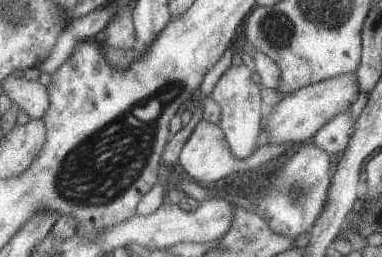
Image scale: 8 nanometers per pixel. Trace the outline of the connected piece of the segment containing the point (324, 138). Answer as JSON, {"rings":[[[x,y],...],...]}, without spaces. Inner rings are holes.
{"rings":[[[349,109],[342,113],[336,113],[328,123],[324,123],[316,131],[310,141],[336,159],[348,145],[350,135],[354,131],[354,123],[355,121],[352,121],[352,117],[350,117]]]}

